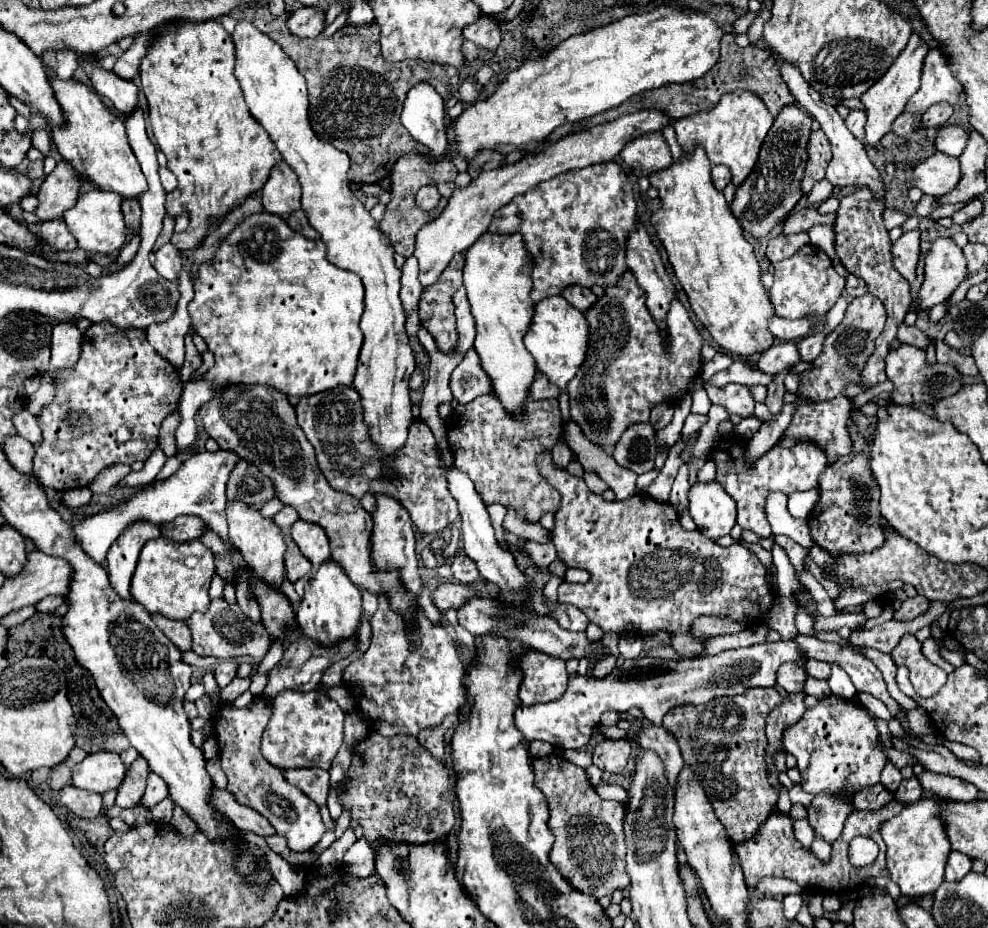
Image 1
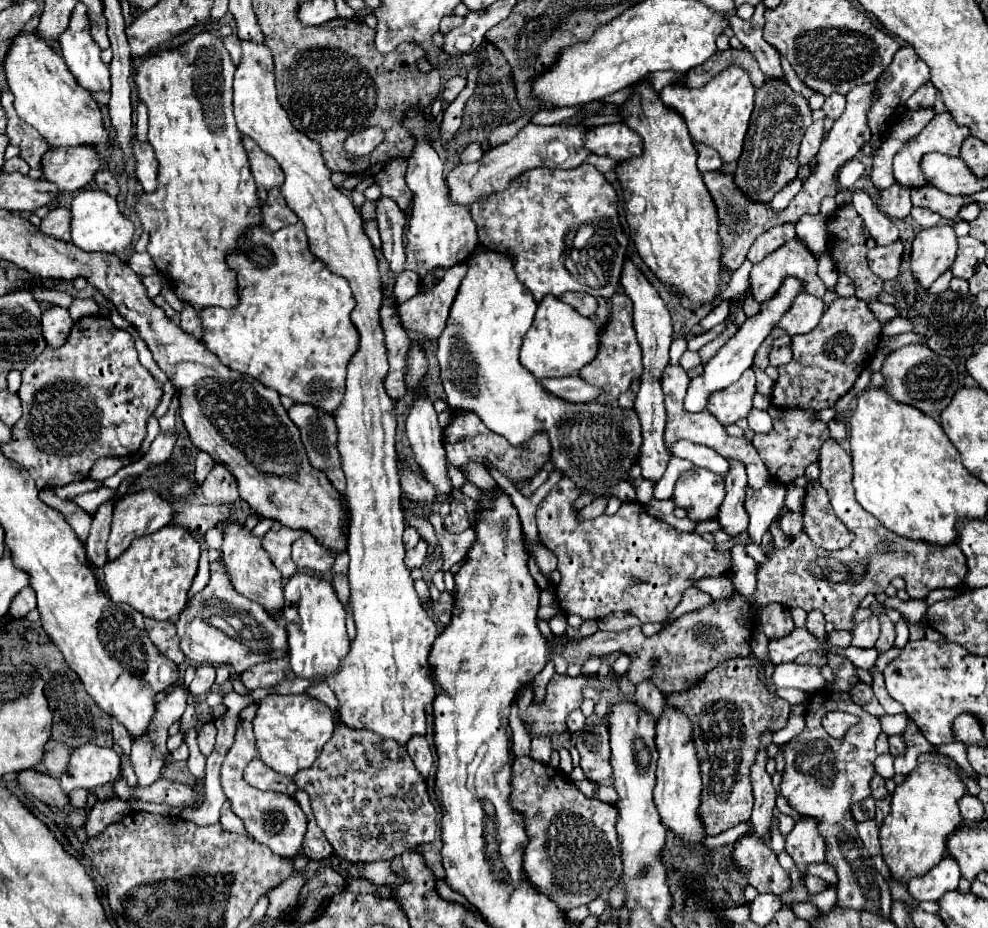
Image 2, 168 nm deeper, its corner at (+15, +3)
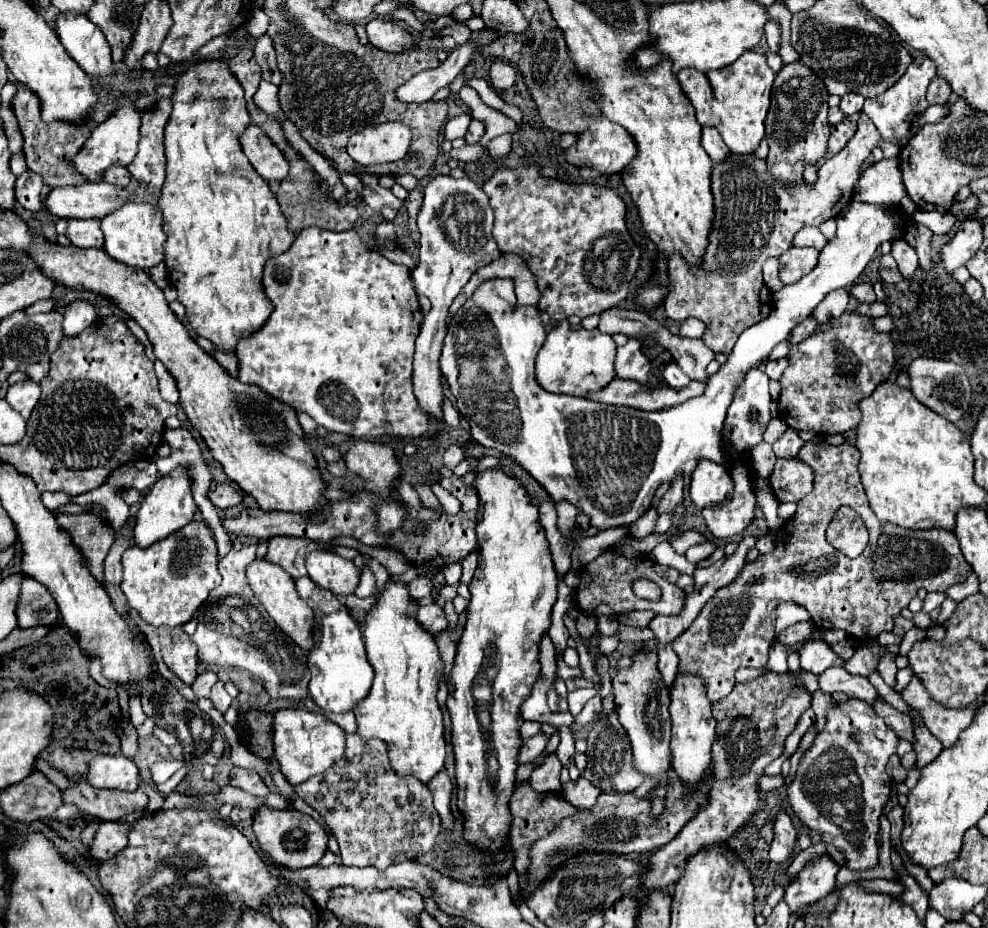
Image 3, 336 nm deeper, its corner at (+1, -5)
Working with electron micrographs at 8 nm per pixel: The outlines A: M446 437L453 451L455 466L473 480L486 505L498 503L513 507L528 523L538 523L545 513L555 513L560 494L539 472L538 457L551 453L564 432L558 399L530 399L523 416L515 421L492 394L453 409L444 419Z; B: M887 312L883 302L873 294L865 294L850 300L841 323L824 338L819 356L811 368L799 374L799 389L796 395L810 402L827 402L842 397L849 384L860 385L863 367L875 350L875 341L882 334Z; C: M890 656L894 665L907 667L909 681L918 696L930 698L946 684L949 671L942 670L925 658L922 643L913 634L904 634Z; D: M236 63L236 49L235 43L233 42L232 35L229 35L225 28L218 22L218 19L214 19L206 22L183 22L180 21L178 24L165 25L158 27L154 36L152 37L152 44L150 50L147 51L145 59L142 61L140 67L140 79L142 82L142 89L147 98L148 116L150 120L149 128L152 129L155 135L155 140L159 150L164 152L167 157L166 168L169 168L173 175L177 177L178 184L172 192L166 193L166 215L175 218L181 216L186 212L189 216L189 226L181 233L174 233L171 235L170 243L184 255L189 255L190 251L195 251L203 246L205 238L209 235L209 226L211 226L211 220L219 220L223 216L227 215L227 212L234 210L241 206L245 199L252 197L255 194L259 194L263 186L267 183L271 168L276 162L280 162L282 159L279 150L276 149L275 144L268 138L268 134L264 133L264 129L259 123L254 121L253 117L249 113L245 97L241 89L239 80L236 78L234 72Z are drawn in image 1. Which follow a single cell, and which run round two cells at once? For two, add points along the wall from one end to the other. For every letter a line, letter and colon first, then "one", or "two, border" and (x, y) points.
A: one
B: one
C: one
D: one

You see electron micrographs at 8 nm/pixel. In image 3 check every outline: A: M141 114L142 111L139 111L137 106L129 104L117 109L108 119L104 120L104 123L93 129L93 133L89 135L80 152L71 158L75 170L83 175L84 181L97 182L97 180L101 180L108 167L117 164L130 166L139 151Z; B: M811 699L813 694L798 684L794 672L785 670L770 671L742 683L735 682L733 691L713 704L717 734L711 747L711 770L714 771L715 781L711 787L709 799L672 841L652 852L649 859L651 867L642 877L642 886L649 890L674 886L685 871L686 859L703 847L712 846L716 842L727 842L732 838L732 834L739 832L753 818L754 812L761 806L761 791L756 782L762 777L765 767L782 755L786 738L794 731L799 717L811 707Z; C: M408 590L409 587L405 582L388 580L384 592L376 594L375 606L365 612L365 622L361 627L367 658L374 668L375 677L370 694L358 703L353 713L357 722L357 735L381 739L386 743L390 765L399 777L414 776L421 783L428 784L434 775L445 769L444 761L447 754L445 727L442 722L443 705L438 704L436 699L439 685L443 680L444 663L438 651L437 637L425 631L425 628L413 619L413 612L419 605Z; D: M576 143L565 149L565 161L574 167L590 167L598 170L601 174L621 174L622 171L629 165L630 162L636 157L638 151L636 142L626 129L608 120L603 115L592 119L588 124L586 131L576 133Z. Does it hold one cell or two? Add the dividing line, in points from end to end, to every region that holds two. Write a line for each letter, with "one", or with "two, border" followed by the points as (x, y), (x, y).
A: one
B: one
C: one
D: one

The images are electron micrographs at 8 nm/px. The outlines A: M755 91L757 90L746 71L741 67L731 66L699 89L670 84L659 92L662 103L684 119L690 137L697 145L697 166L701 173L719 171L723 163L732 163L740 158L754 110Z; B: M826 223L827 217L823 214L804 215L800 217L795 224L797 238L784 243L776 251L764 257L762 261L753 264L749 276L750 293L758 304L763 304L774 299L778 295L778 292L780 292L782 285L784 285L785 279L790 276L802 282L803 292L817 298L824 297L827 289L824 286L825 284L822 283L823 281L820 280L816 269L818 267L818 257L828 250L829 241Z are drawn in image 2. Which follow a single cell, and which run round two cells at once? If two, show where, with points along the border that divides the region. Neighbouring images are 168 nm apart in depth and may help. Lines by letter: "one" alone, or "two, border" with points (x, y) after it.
A: two, border (697, 145), (710, 146), (723, 162)
B: two, border (797, 238), (807, 247), (817, 257)

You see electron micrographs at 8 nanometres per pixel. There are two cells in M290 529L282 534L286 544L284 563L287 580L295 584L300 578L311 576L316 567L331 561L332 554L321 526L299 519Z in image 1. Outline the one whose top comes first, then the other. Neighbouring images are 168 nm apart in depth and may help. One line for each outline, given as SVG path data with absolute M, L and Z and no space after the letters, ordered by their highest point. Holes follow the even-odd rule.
M299 519L290 529L292 541L297 544L303 556L306 556L314 568L332 560L330 543L321 526Z
M285 532L285 534L282 535L286 544L284 554L286 578L289 582L295 584L300 578L311 576L315 568L311 562L308 562L306 556L303 556L297 544L292 541L291 533Z

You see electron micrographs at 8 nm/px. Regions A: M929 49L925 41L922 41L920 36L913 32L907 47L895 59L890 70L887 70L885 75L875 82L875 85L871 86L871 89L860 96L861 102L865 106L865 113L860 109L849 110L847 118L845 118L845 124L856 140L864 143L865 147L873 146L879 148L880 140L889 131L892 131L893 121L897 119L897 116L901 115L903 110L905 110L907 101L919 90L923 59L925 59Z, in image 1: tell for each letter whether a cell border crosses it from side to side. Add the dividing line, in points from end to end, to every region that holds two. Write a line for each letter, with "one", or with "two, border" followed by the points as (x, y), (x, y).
A: two, border (865, 112), (866, 120), (863, 123), (864, 142)

